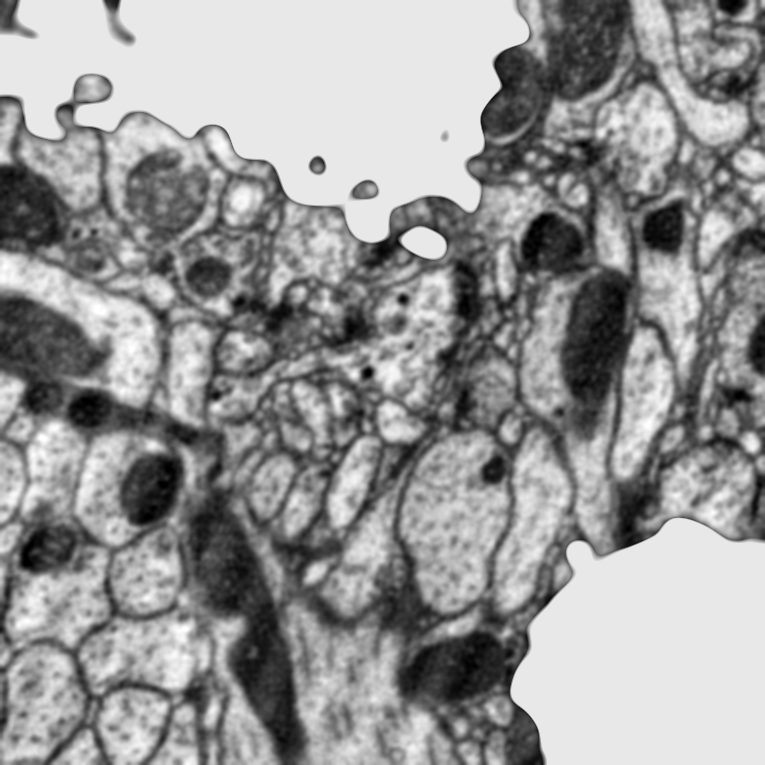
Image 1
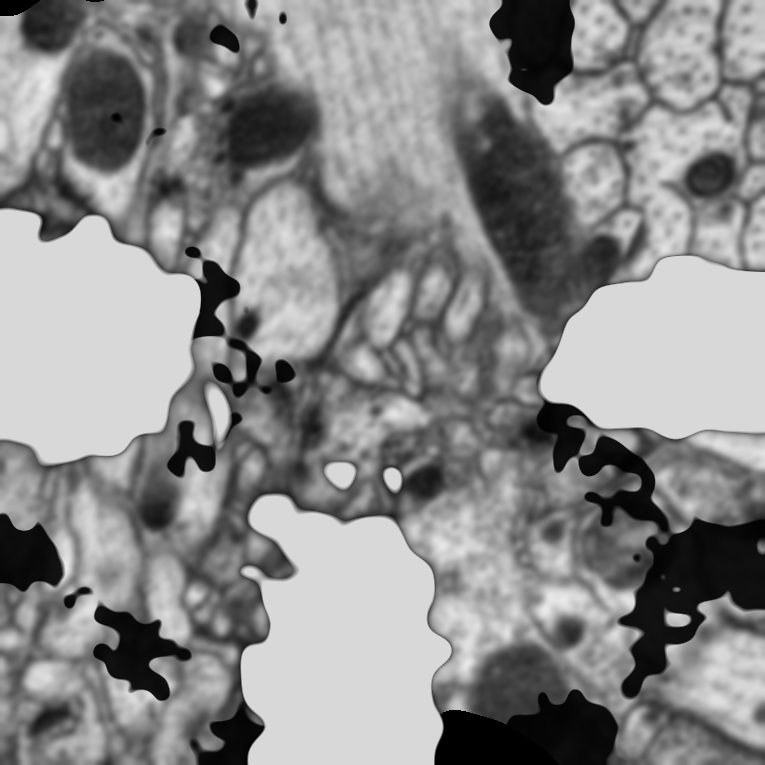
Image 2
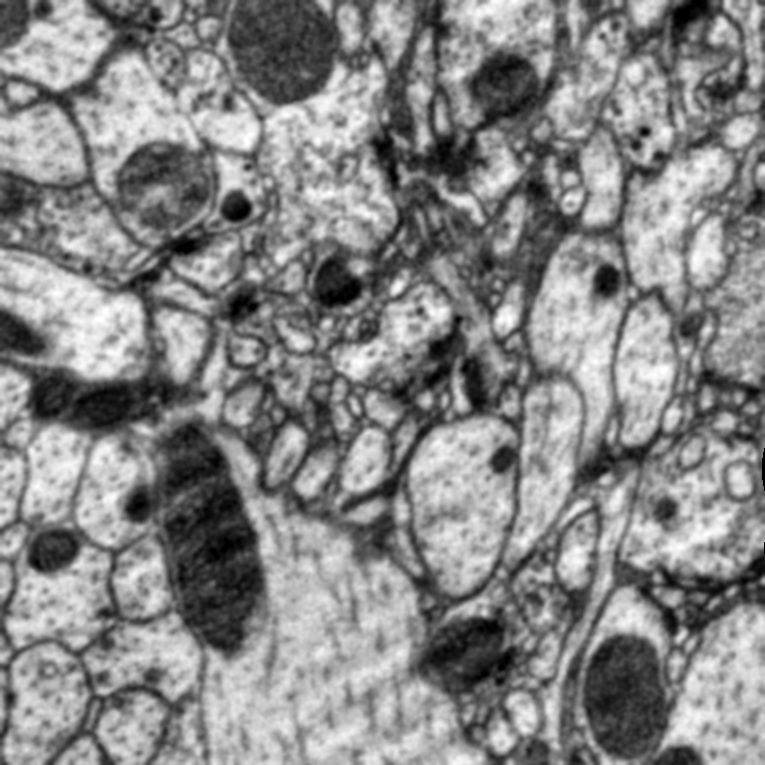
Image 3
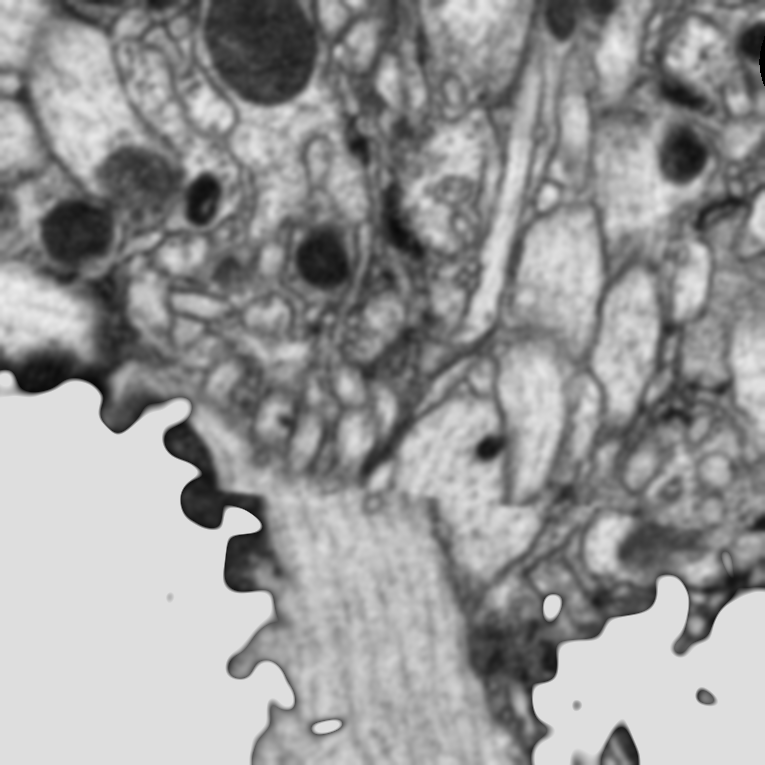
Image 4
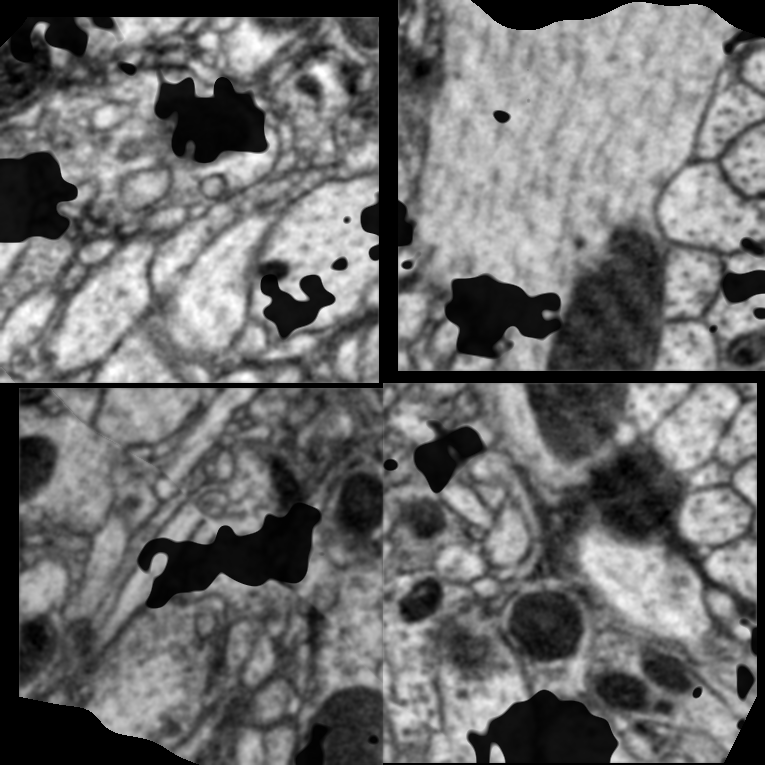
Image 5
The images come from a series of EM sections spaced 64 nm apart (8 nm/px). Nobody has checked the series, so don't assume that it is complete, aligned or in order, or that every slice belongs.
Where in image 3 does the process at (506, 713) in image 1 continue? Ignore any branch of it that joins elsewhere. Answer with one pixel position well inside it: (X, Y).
(523, 705)

